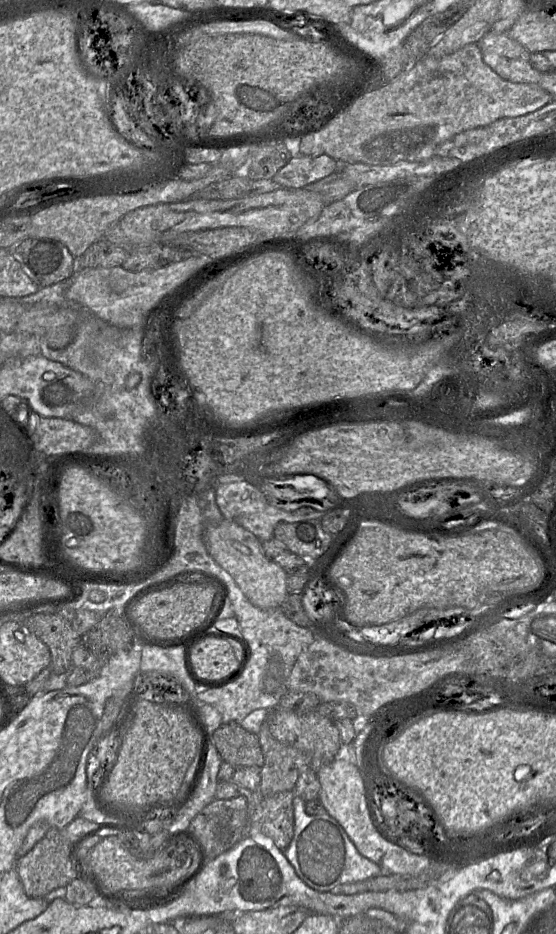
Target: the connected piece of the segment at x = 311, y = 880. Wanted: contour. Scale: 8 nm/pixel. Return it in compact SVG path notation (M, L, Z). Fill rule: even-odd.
M294 796L294 836L283 853L297 876L308 887L318 892L330 892L344 884L362 882L382 875L382 869L376 863L358 852L338 821L327 812L308 815L305 803L299 796Z

